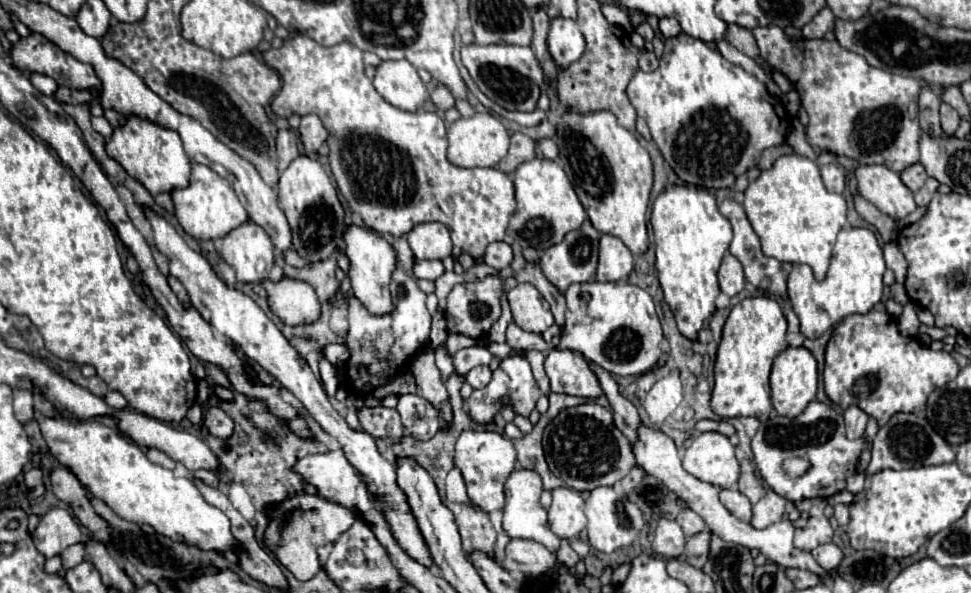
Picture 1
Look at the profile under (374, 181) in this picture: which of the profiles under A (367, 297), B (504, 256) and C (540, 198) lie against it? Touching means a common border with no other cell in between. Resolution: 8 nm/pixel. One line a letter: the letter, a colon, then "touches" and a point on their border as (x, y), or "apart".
A: touches (378, 232)
B: touches (488, 245)
C: touches (515, 206)

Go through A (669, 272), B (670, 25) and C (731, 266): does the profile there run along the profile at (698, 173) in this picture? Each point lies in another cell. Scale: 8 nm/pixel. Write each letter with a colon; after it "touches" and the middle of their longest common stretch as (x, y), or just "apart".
A: touches (699, 187)
B: touches (673, 36)
C: apart

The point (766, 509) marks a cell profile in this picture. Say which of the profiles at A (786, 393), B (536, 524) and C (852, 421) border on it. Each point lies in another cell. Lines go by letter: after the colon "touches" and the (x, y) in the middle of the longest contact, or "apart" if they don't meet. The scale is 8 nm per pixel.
A: apart
B: apart
C: apart

